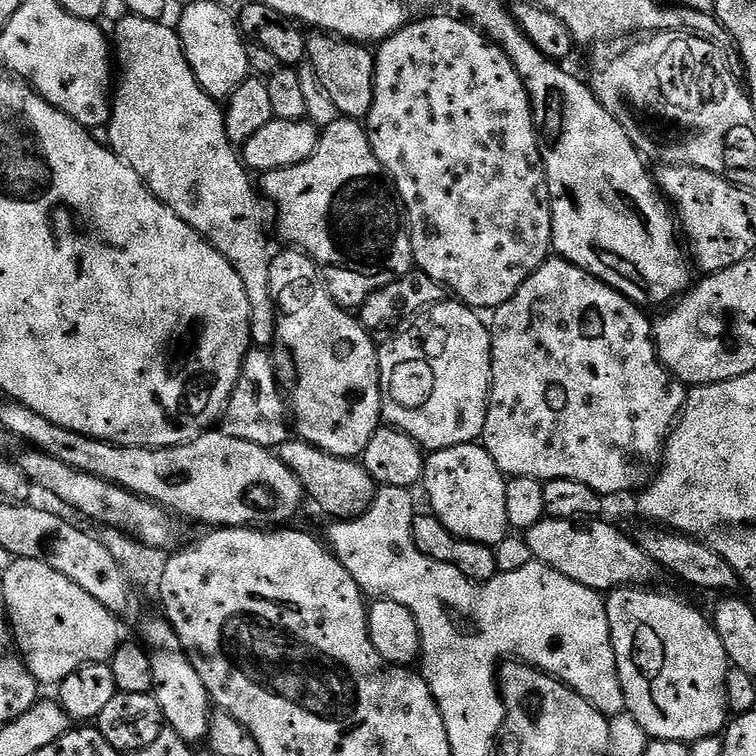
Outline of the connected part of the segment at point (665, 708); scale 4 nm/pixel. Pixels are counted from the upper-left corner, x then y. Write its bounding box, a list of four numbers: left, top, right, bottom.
[604,586,730,746]

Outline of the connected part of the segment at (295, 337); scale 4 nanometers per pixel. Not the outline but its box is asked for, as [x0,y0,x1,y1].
[270,246,382,458]

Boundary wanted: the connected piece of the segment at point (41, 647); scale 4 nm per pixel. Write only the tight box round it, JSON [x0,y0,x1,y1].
[2,559,122,686]

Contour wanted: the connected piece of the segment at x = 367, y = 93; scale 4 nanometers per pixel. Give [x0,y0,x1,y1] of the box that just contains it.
[307,30,376,121]

